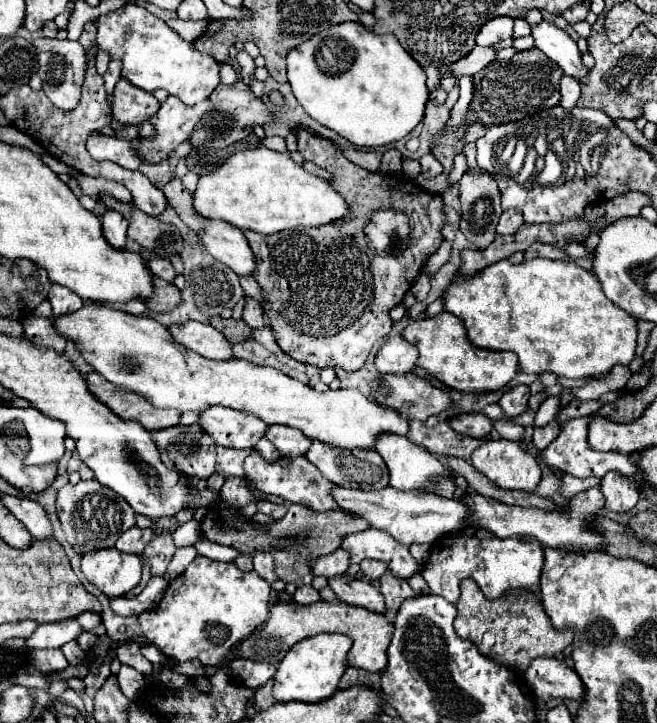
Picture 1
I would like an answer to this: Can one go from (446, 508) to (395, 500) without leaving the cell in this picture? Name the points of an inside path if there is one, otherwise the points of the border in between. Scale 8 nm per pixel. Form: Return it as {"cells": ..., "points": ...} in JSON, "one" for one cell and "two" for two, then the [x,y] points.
{"cells":"one","points":[[421,505]]}

